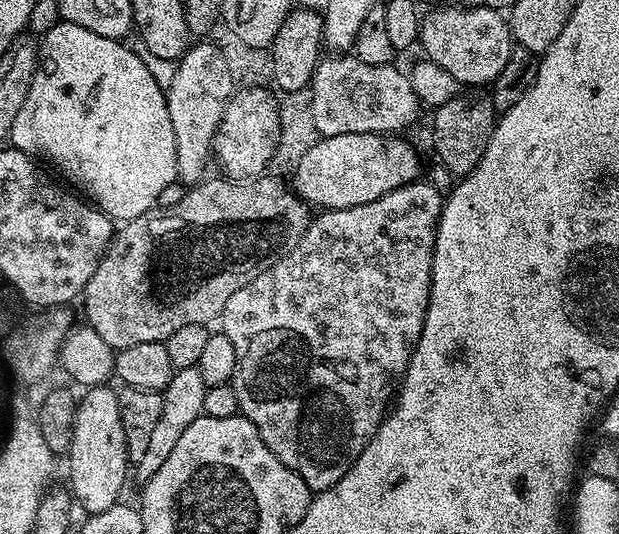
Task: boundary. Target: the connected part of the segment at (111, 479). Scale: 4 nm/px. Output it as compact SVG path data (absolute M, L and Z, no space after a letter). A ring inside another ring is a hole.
M112 385L94 386L84 391L77 404L77 419L75 420L75 440L71 440L71 448L67 455L69 461L69 482L73 485L72 497L76 505L85 509L86 515L98 514L107 508L118 505L122 501L121 489L125 486L125 473L130 473L131 463L127 444L123 436L123 420L119 412L118 391L112 390Z

